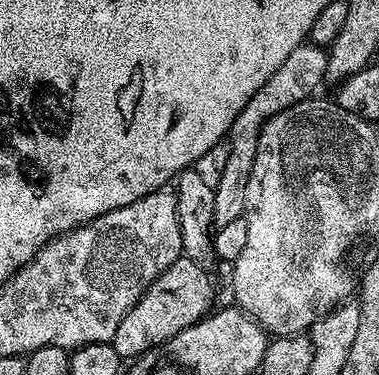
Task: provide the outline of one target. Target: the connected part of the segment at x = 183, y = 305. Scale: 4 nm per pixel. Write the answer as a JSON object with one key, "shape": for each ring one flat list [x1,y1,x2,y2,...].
{"shape":[[185,255,178,257,168,271,164,271,144,291,141,299,127,311,116,327,114,350,123,359,138,357,149,349,165,346,170,338,192,327,211,312,210,300,214,297,214,285,199,262]]}

